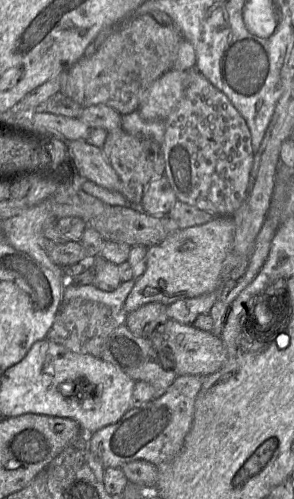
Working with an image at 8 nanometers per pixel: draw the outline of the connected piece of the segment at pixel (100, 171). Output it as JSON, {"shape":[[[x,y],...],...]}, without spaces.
{"shape":[[[86,140],[65,141],[73,159],[77,180],[88,180],[111,191],[121,192],[121,182],[102,148]]]}

